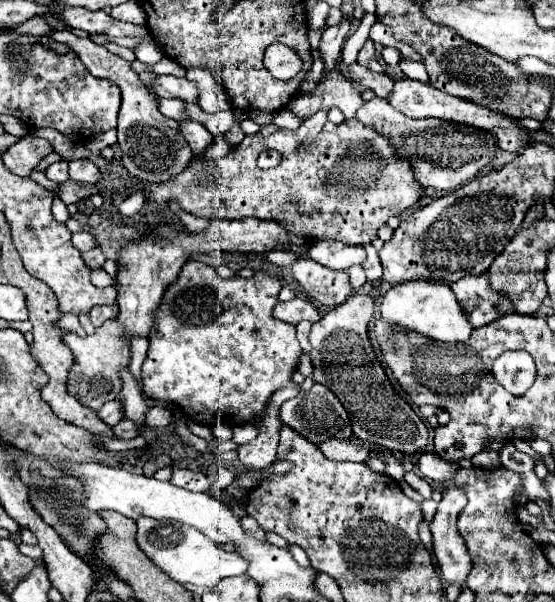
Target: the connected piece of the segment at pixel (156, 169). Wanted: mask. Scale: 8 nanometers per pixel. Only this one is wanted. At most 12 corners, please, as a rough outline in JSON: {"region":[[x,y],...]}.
{"region":[[69,30],[50,32],[122,90],[122,166],[164,182],[192,160],[178,122],[130,64]]}

